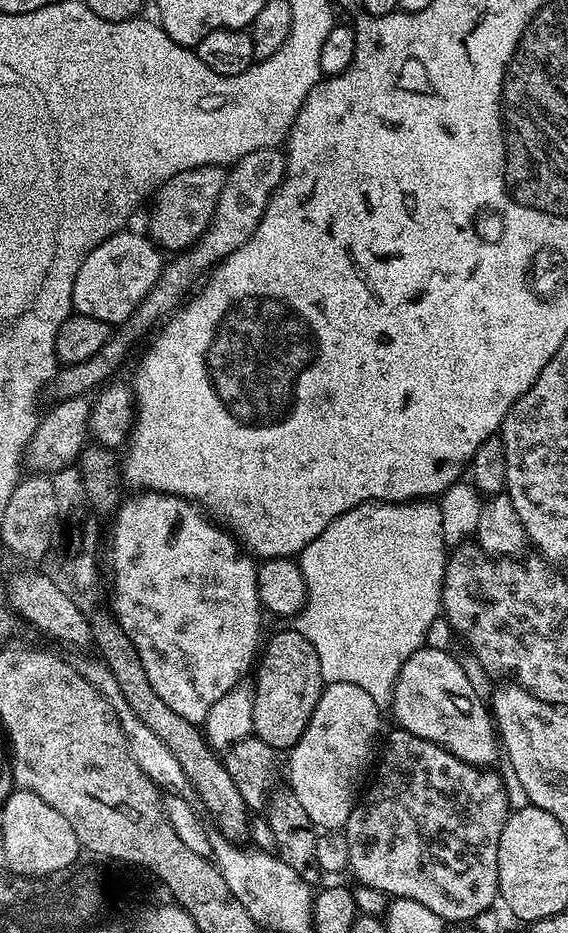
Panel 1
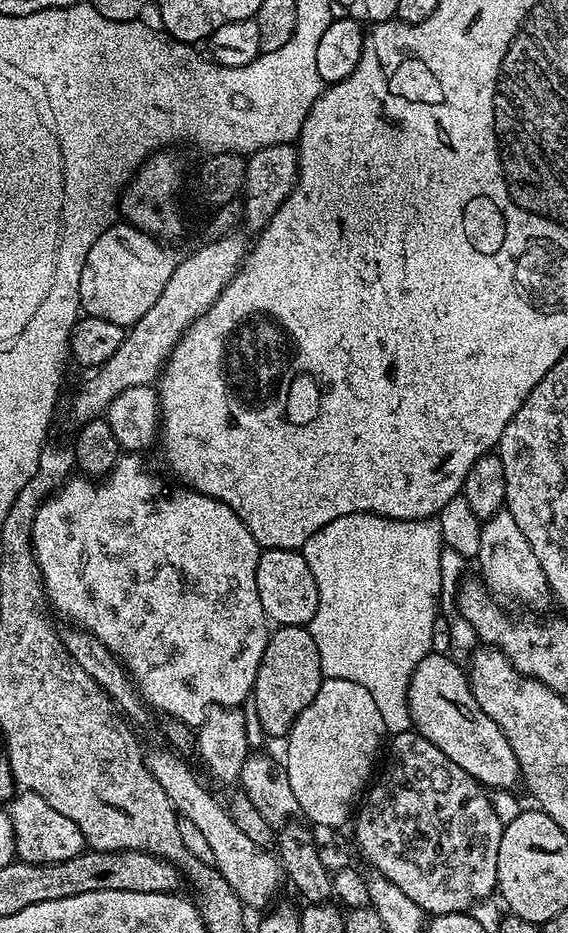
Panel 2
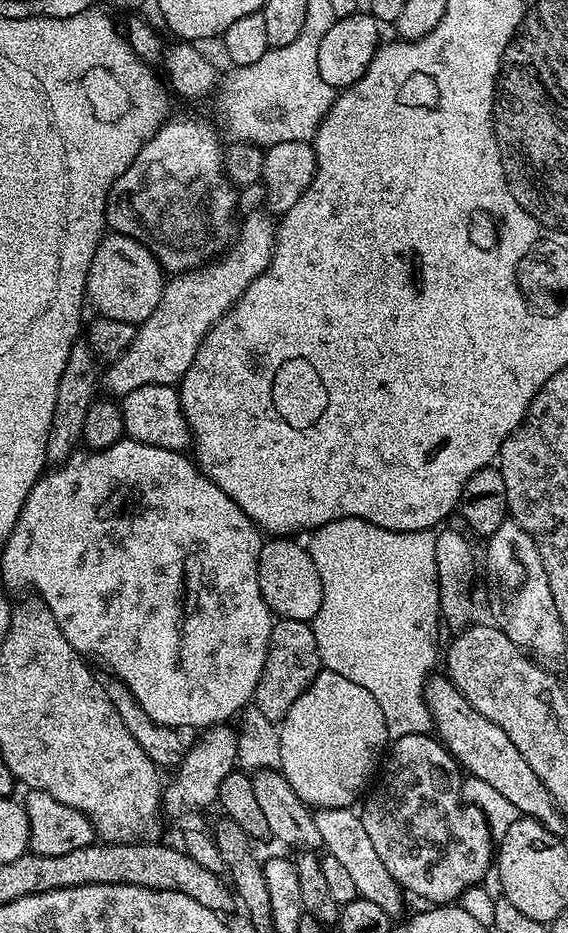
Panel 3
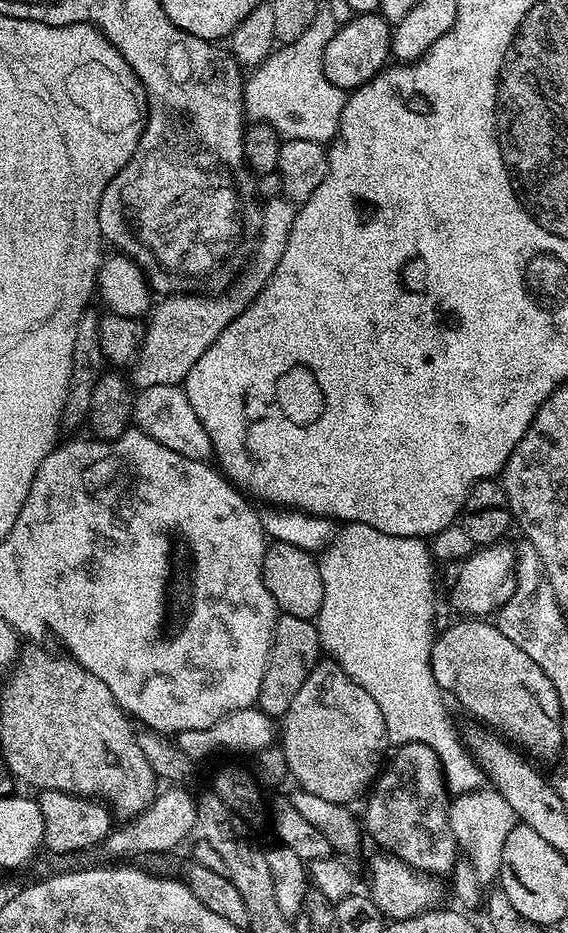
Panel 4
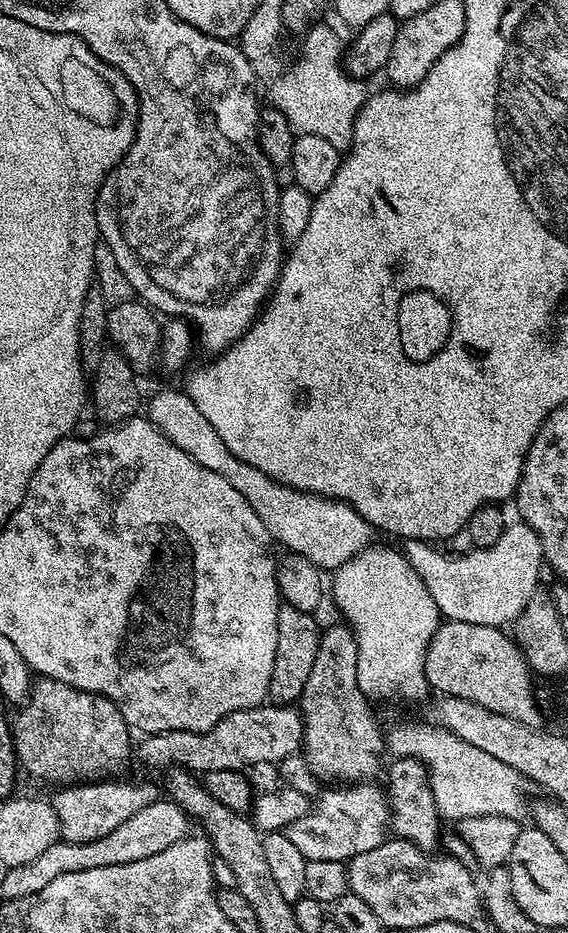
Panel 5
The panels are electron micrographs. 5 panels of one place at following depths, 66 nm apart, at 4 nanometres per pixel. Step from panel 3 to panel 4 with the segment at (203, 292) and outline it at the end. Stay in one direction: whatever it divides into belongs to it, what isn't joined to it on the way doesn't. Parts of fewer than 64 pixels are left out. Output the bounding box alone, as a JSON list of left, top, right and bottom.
[130,195,297,389]

